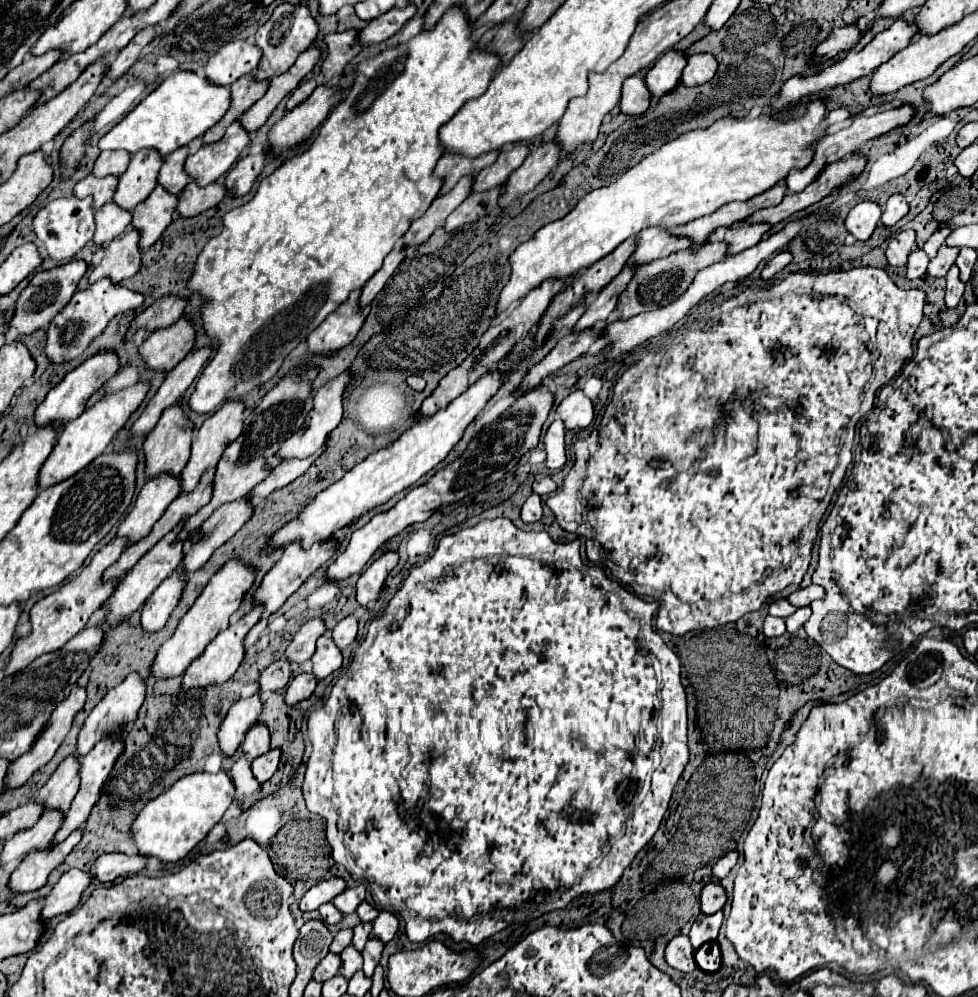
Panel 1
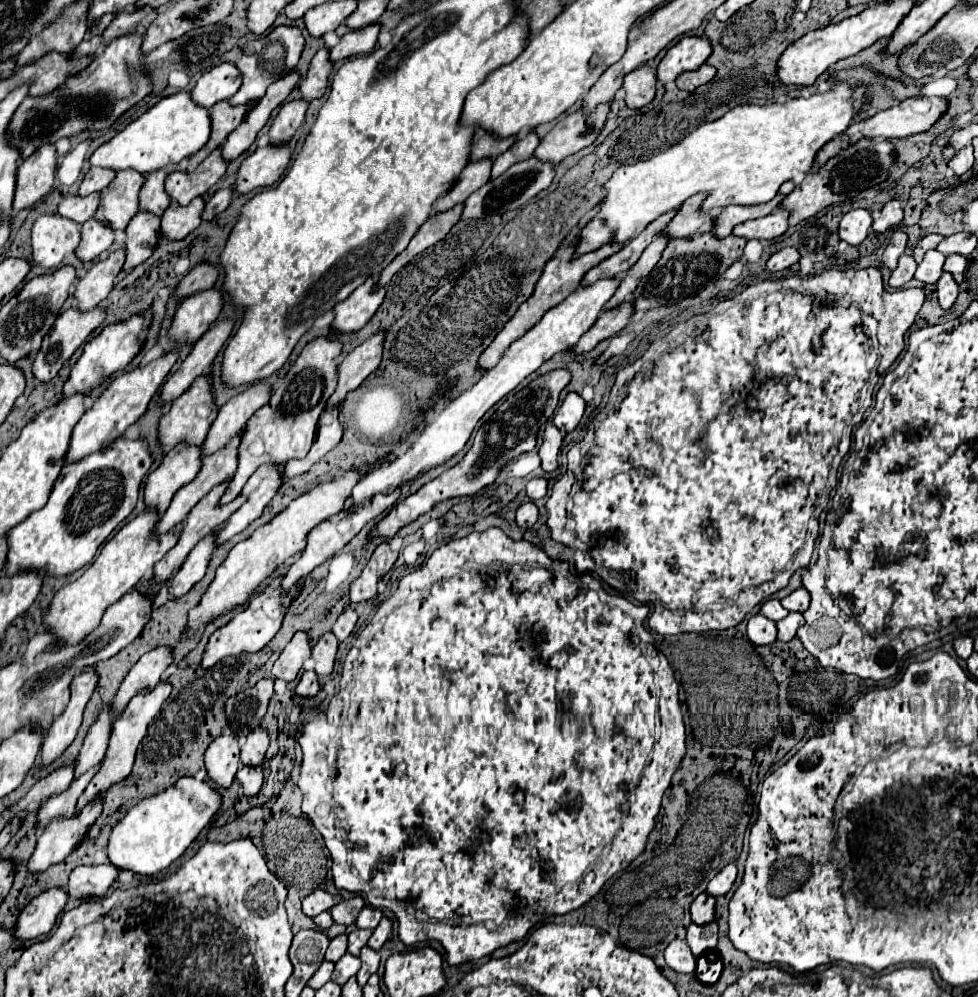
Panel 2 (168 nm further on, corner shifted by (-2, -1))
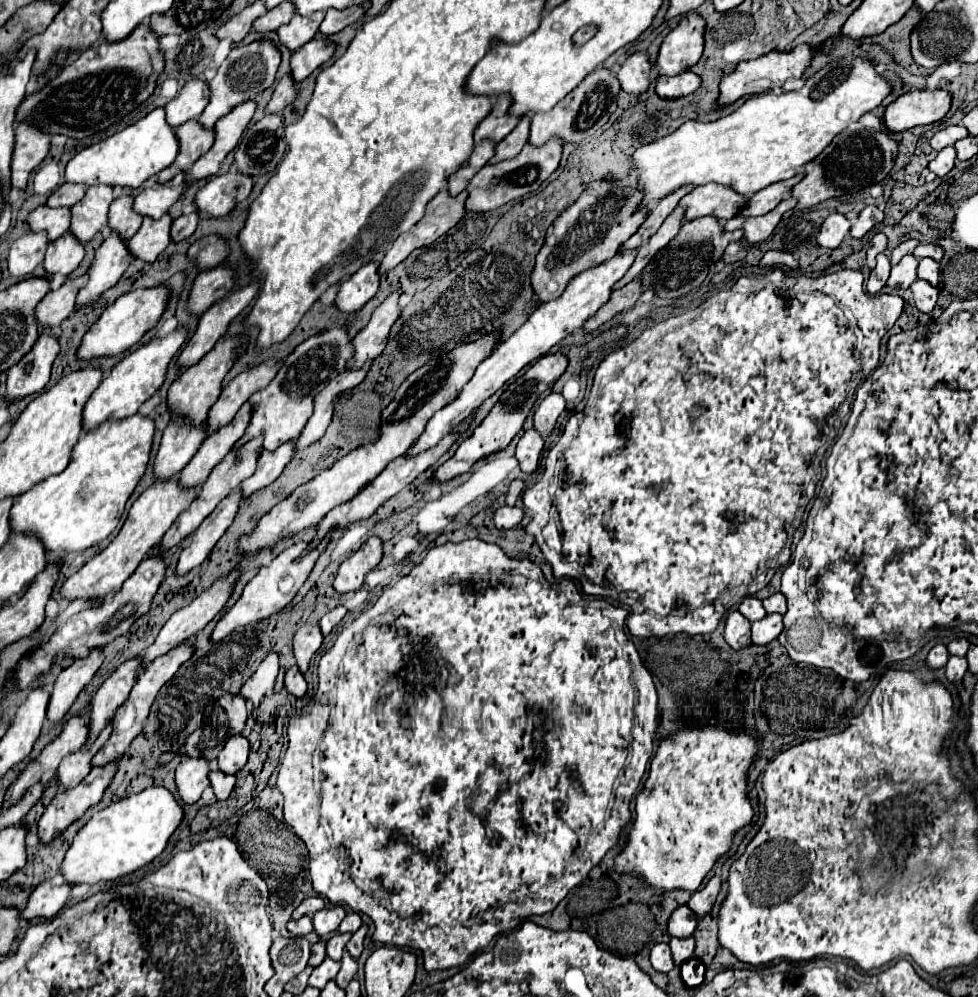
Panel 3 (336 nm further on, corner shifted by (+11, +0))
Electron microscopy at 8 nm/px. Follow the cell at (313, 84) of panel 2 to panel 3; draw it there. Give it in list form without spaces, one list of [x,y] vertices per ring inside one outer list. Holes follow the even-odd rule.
[[[285,74],[281,80],[279,80],[279,84],[277,84],[277,88],[275,88],[275,94],[273,94],[273,98],[271,98],[271,102],[267,104],[267,114],[277,114],[277,112],[283,112],[283,108],[285,106],[289,106],[295,98],[297,98],[297,94],[299,94],[299,88],[297,88],[299,84],[297,82],[293,82],[293,76],[291,74]]]

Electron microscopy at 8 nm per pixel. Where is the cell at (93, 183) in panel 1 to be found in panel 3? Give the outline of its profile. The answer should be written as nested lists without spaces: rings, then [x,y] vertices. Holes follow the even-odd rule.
[[[39,206],[35,208],[29,218],[29,230],[37,232],[37,230],[45,230],[49,240],[57,240],[59,236],[63,236],[69,230],[69,222],[71,222],[71,208],[69,206],[61,206],[61,208],[51,208],[51,206]]]

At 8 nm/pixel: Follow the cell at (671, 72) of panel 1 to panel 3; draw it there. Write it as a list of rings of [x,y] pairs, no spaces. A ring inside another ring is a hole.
[[[685,16],[679,26],[665,36],[659,48],[659,56],[655,60],[659,74],[675,76],[697,64],[703,54],[703,30],[705,22],[701,16]]]

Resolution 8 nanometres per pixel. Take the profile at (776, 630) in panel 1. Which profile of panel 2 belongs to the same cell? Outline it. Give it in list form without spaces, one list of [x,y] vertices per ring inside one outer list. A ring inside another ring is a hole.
[[[760,613],[752,615],[748,621],[748,639],[754,645],[770,645],[776,641],[776,625]]]

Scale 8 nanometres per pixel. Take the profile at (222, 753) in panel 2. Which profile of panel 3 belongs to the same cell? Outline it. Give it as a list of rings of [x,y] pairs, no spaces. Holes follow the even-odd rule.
[[[185,758],[175,772],[175,782],[179,790],[179,798],[185,804],[193,804],[201,798],[203,790],[209,786],[209,768],[211,760],[205,758]]]

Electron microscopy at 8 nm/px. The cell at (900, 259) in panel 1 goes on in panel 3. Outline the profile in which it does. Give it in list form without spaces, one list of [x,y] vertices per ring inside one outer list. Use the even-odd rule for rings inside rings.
[[[877,232],[869,244],[869,250],[867,250],[867,266],[873,268],[875,266],[875,256],[885,252],[887,248],[887,236],[883,232]]]

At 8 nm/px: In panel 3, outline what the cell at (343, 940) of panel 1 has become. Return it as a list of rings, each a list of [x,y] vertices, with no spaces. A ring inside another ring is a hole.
[[[319,940],[317,944],[311,946],[311,958],[309,958],[309,966],[317,966],[325,960],[325,940]]]

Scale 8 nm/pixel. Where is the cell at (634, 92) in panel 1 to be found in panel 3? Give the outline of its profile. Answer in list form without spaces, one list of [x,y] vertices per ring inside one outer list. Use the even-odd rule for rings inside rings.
[[[647,52],[631,54],[617,74],[617,78],[621,82],[621,90],[627,94],[633,94],[633,96],[647,92],[649,72],[651,72],[651,62],[649,62]]]

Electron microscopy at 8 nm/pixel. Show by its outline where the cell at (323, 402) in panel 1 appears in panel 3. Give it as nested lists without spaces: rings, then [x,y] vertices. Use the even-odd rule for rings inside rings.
[[[393,292],[381,306],[377,306],[369,324],[353,338],[355,352],[353,358],[347,362],[345,370],[353,370],[353,366],[365,366],[369,360],[375,360],[383,352],[387,334],[401,312],[397,304],[399,294],[401,292]]]

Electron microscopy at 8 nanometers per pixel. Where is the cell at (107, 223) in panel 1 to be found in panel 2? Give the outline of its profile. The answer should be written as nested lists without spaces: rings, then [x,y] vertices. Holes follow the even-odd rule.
[[[88,219],[80,227],[80,243],[74,253],[82,263],[88,263],[96,259],[100,253],[108,251],[112,241],[114,241],[114,233],[108,227],[104,227],[96,219]]]

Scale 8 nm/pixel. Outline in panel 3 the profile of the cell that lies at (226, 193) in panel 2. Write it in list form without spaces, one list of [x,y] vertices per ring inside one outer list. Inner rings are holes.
[[[195,208],[191,214],[179,216],[179,218],[173,222],[173,226],[171,226],[171,240],[173,240],[173,242],[179,242],[179,240],[189,238],[189,236],[195,232],[199,220],[201,220],[201,216],[197,214],[197,208]]]

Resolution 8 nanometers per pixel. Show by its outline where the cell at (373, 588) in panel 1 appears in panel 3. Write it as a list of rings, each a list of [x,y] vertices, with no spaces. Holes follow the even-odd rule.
[[[371,536],[367,542],[361,544],[361,548],[351,558],[347,558],[341,564],[333,588],[339,594],[357,592],[363,586],[365,574],[381,562],[381,556],[383,556],[383,542],[377,536]]]

